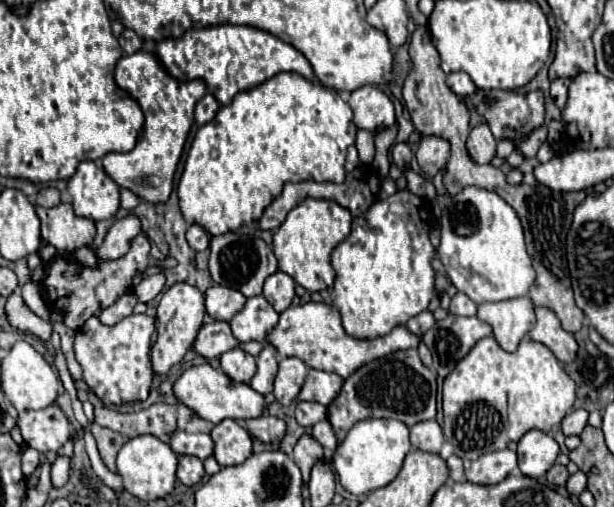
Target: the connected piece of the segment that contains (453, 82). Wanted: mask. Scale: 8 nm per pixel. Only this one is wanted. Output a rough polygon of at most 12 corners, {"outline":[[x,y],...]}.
{"outline":[[461,71],[447,75],[449,89],[465,97],[477,87],[467,73]]}

